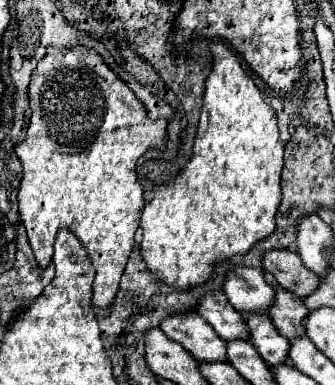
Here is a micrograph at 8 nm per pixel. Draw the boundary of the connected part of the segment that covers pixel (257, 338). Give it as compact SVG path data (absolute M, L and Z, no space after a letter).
M245 316L251 330L251 342L269 366L279 366L287 362L289 340L283 338L269 316Z

